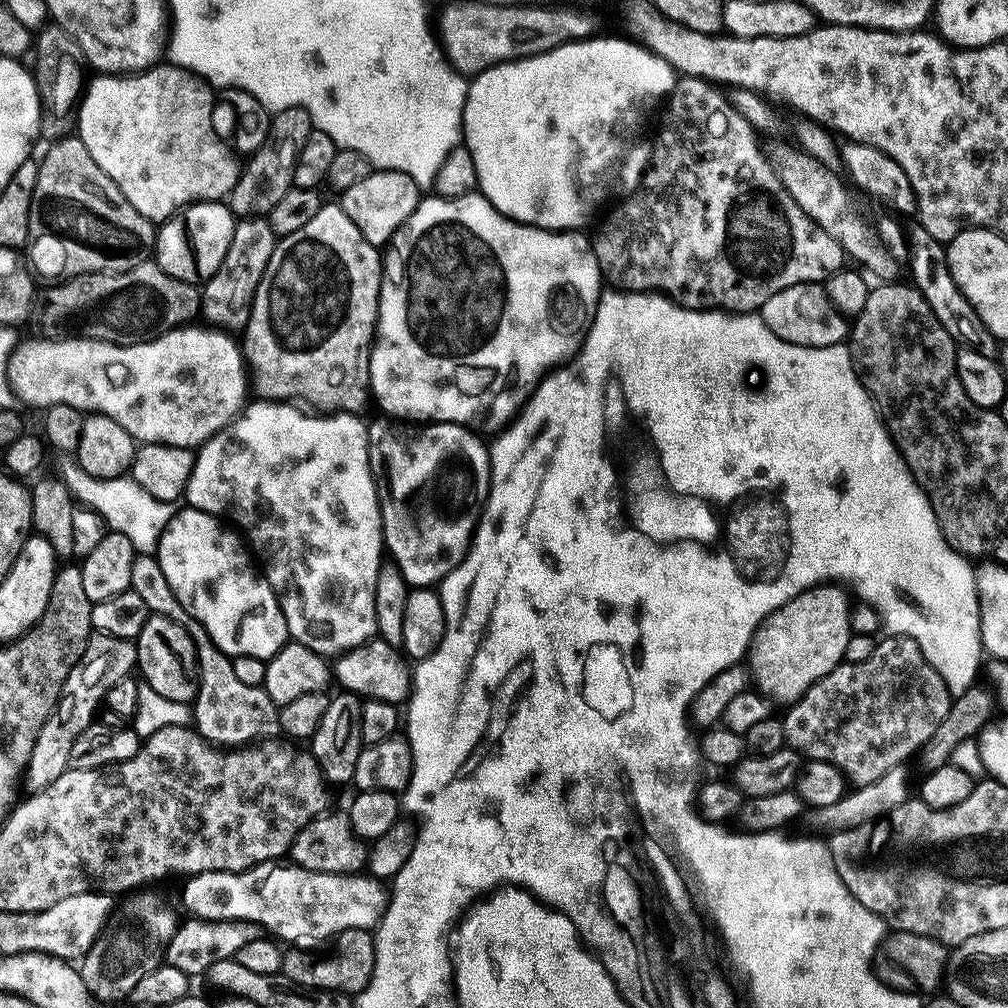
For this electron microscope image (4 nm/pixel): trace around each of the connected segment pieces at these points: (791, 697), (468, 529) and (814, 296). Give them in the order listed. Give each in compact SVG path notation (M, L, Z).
M828 587L807 588L784 601L783 606L763 617L756 629L746 653L746 667L755 687L769 701L781 700L784 706L791 705L811 684L830 674L844 660L846 642L854 634L850 626L850 599L842 589Z
M395 418L379 419L368 424L368 461L370 462L372 479L376 482L376 493L380 499L380 517L384 523L384 547L387 555L392 555L389 557L398 565L407 584L417 588L439 585L444 577L449 576L464 561L464 555L467 554L468 546L472 542L472 534L476 530L476 525L480 523L480 515L484 513L484 505L488 503L488 488L492 484L489 449L486 444L479 440L481 437L475 431L469 430L462 424L428 422L421 426L416 422L401 422Z
M823 283L799 284L786 290L778 290L774 298L766 298L766 302L758 309L758 314L782 338L791 344L807 348L825 348L835 344L844 344L850 332L850 324L844 313L839 312L830 302L828 289Z

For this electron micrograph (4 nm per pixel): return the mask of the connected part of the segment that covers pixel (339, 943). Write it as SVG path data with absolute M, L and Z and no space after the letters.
M351 928L341 932L335 937L336 949L329 956L315 956L312 952L307 952L307 947L292 946L284 952L284 961L280 967L280 972L294 982L298 982L307 988L322 988L330 992L343 992L345 994L359 994L370 982L374 974L374 962L376 961L376 942L373 933L366 928Z

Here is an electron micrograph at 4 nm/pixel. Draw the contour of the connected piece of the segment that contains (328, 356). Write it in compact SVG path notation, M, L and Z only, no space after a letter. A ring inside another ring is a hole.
M325 203L318 210L318 214L314 214L314 218L310 218L310 222L298 226L298 230L294 230L294 234L279 237L276 241L274 254L270 254L270 262L262 274L262 282L258 282L258 290L254 294L252 313L248 319L248 325L242 330L242 336L244 336L244 340L242 339L242 355L247 367L250 369L250 384L251 387L252 384L256 387L257 397L273 402L309 400L310 403L317 404L320 407L317 409L328 414L363 413L363 408L370 404L368 367L372 357L372 346L376 339L376 321L380 319L381 279L381 249L377 245L366 242L366 238L362 238L358 226L354 226L354 222L350 222L350 218L346 218L344 209L340 207L339 203Z

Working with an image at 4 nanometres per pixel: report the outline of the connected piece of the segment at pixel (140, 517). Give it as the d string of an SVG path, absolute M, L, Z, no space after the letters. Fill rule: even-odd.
M71 466L62 473L62 479L72 492L73 497L83 507L92 508L111 531L126 534L136 547L137 553L152 554L160 545L160 535L166 530L170 518L178 511L177 505L170 500L159 500L154 494L146 494L138 482L119 476L113 480L99 480L86 474L78 466Z

